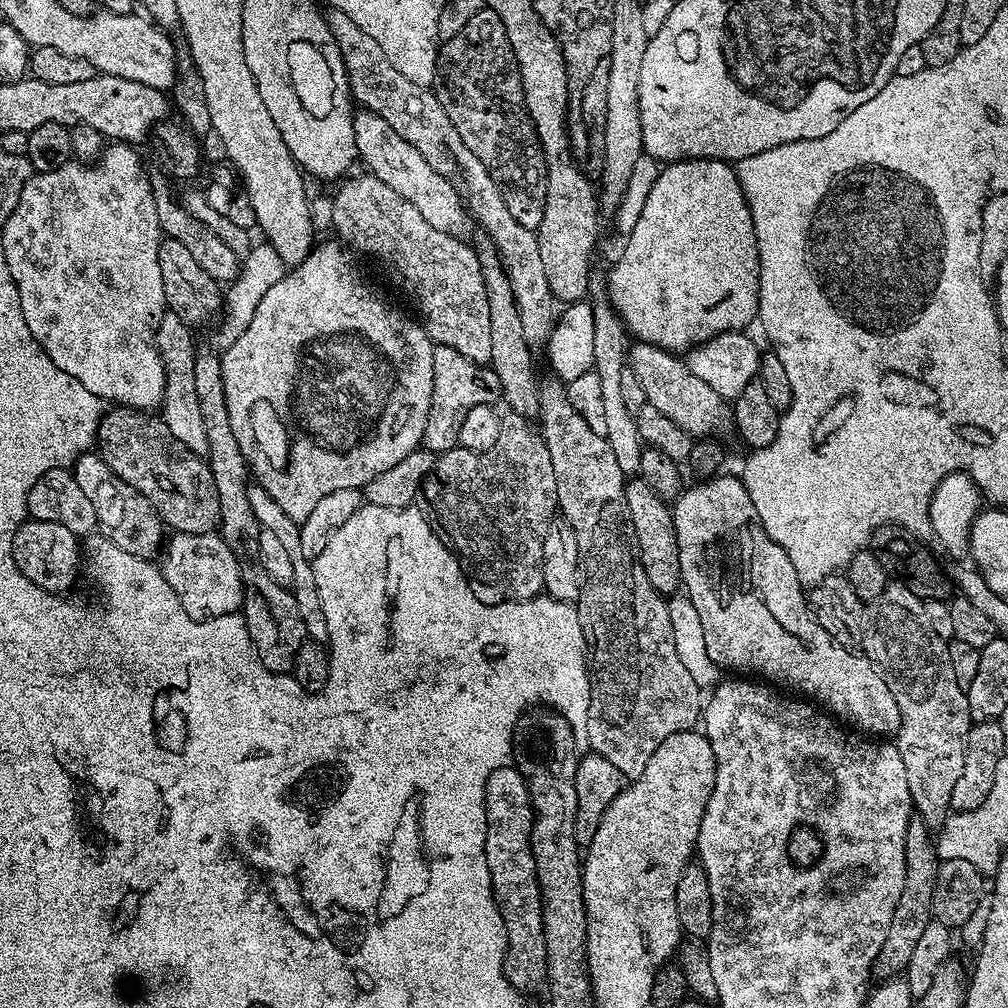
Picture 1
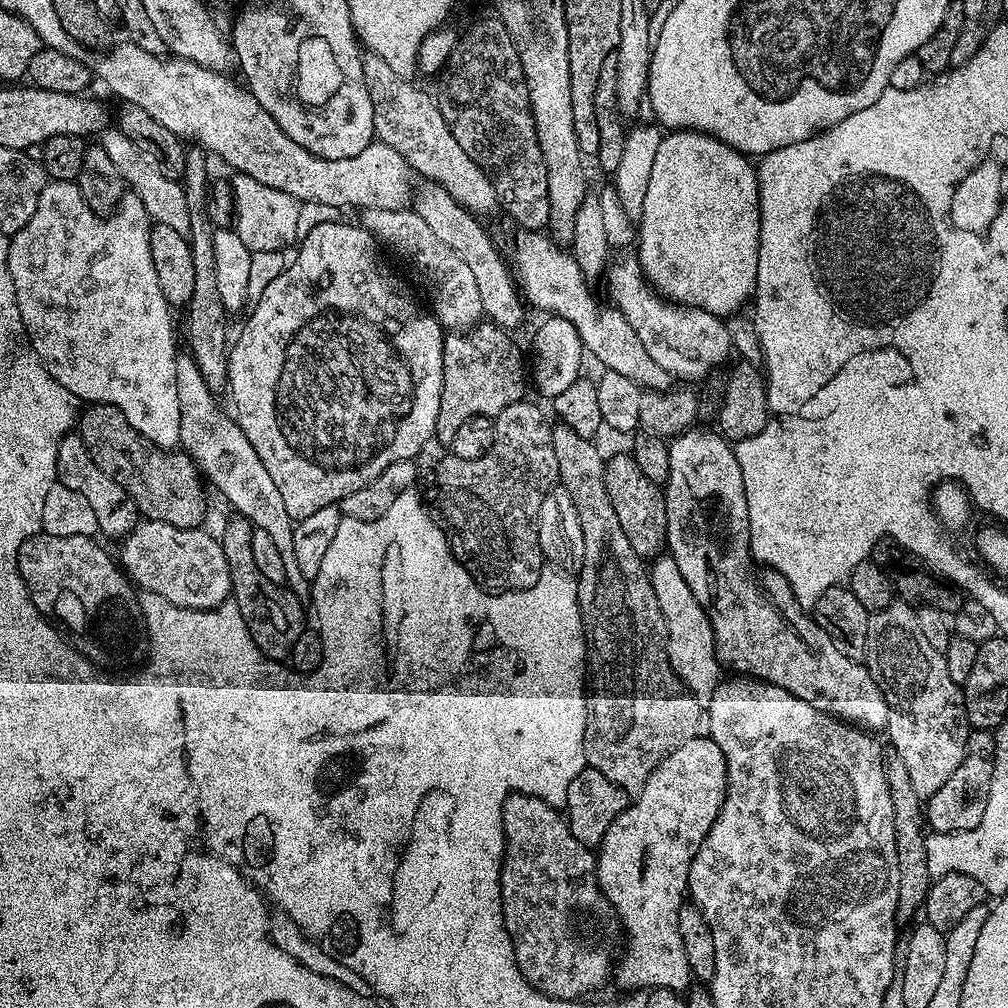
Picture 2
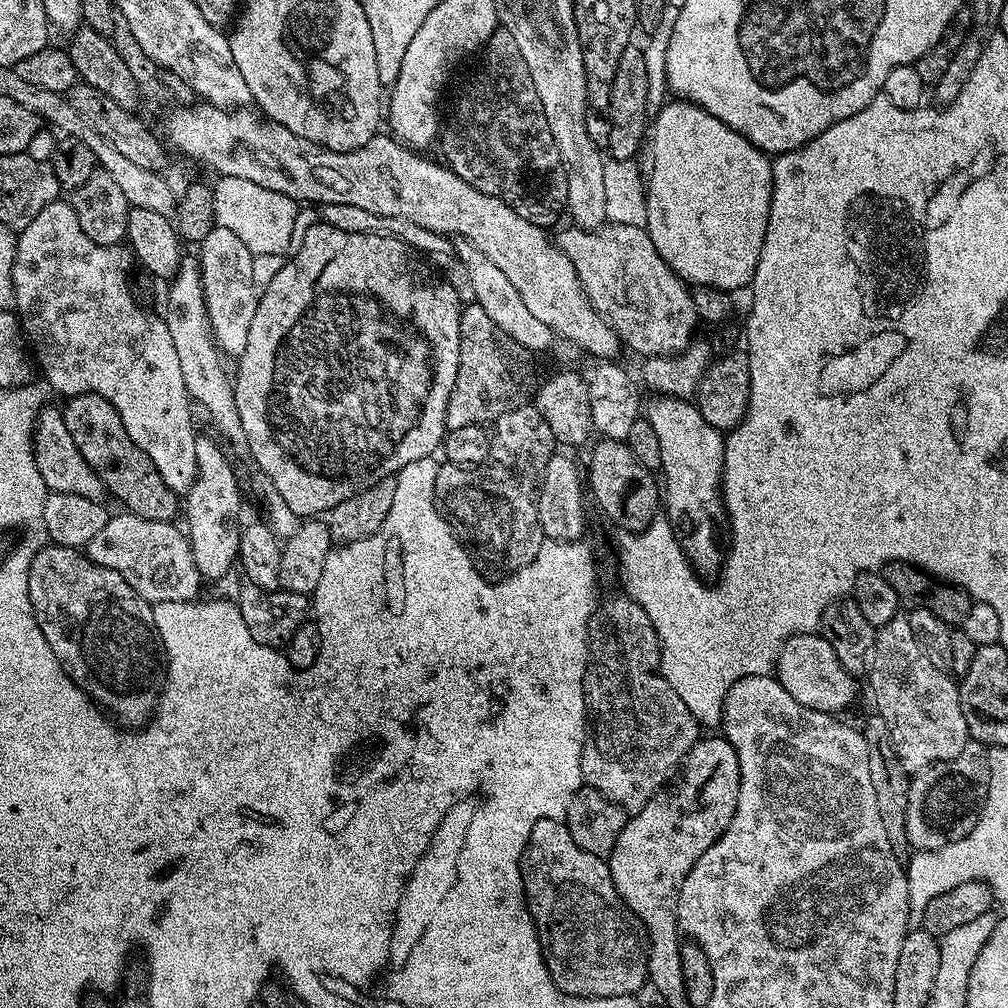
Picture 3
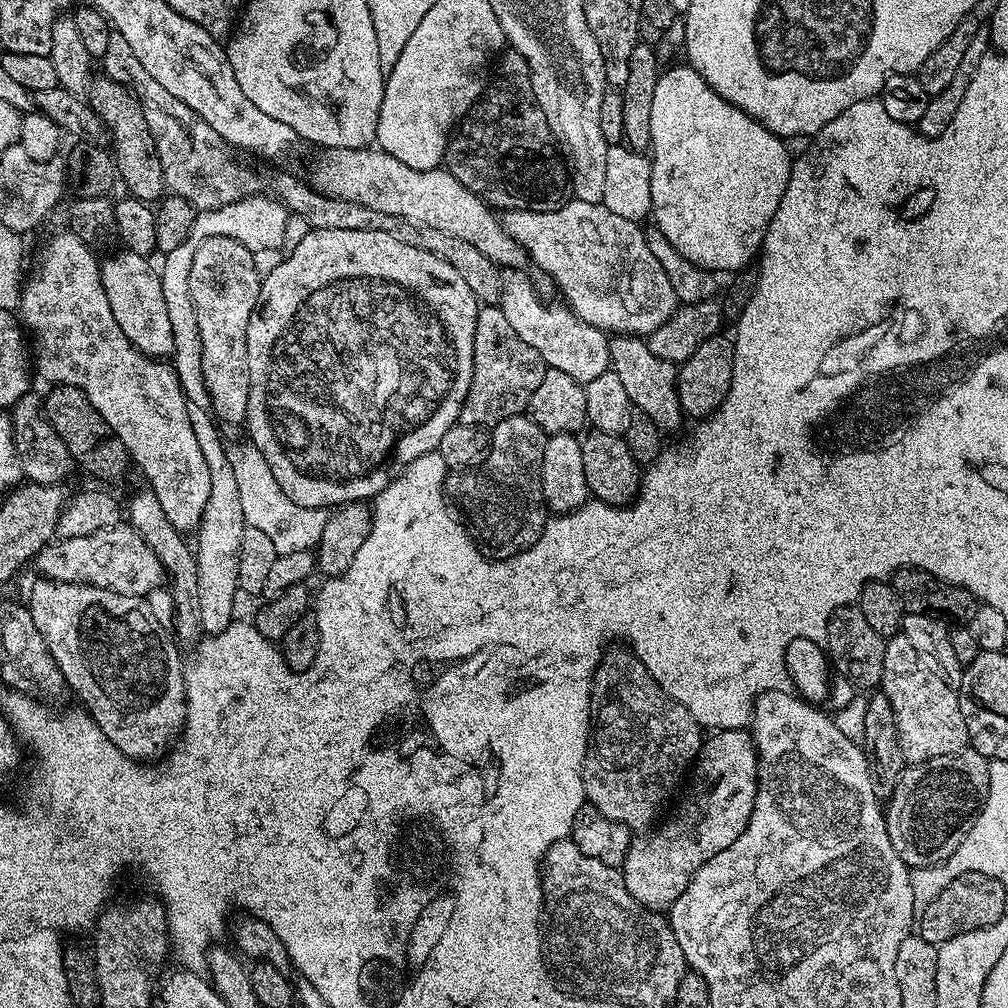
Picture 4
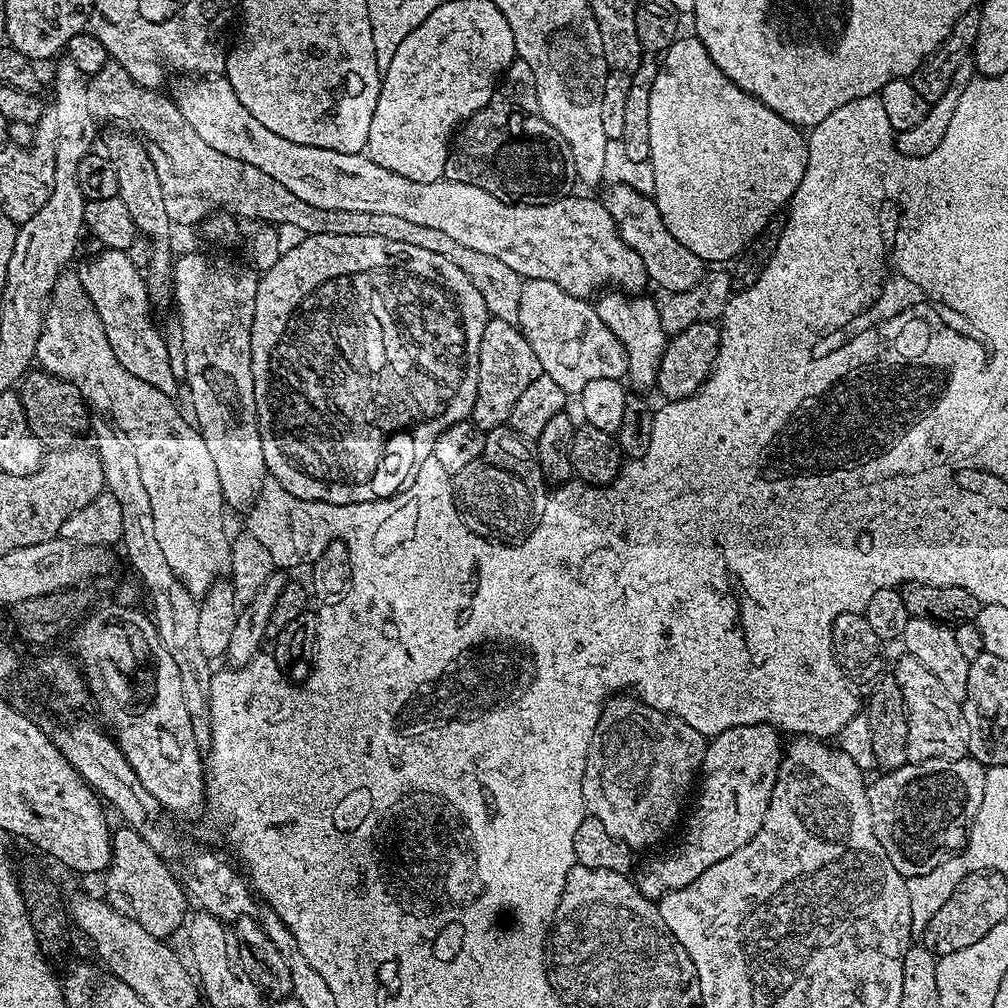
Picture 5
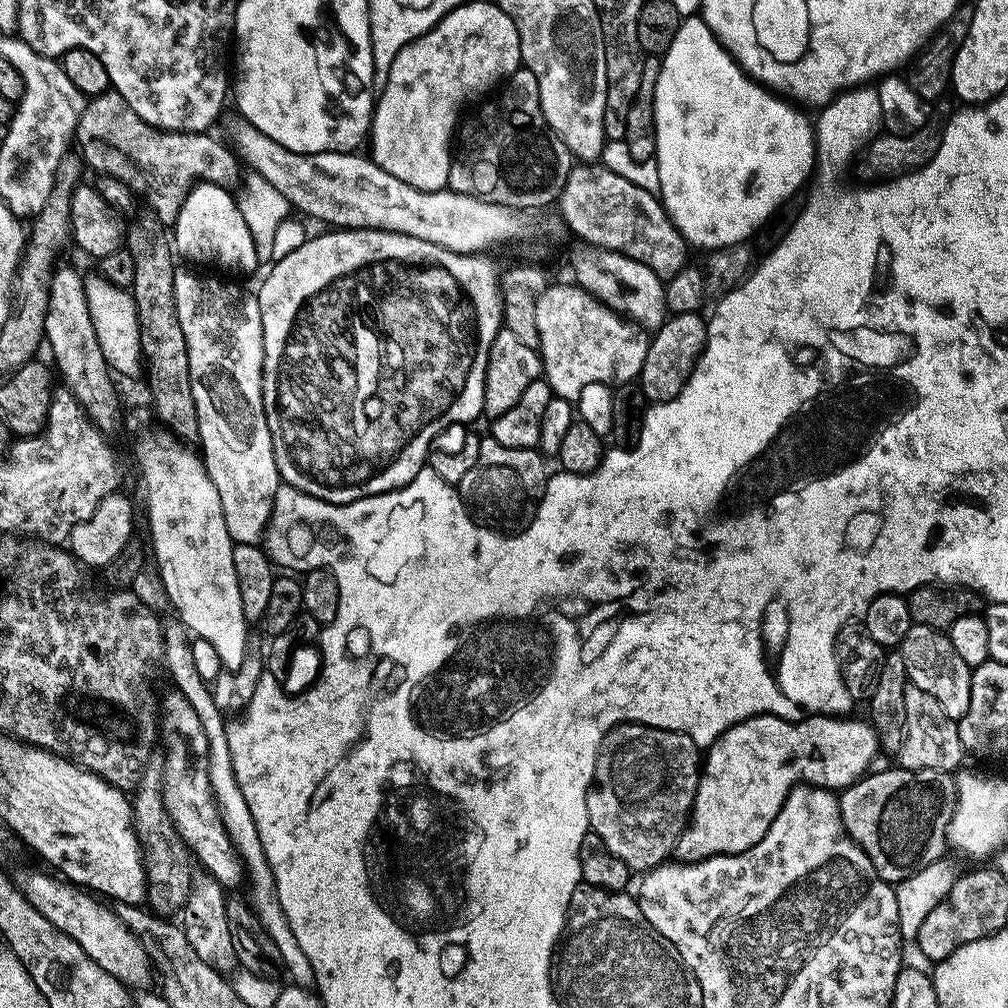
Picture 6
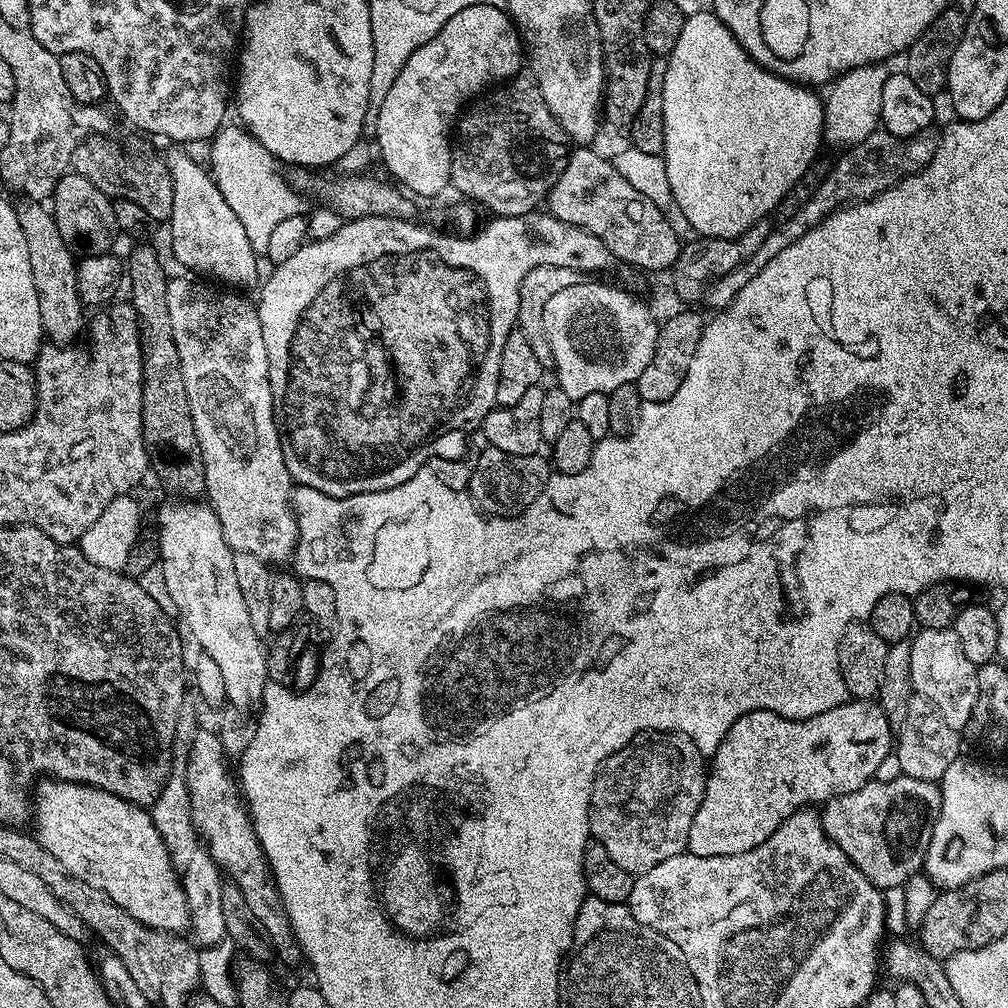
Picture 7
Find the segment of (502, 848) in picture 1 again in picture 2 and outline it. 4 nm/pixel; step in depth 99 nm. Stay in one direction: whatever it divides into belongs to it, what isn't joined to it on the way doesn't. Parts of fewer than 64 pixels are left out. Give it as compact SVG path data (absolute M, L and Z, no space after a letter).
M521 792L508 795L504 803L504 864L500 867L504 929L510 934L516 965L526 982L537 992L553 996L555 1000L579 1001L580 996L598 991L614 976L622 925L610 902L600 893L600 883L596 881L596 857L593 849L582 846L582 842L568 832L567 819L551 804Z

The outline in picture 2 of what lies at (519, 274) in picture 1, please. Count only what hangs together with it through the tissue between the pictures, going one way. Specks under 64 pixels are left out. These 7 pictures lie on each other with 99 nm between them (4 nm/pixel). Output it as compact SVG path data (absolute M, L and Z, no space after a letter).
M373 52L364 56L362 78L366 78L370 106L374 106L375 139L379 143L398 150L417 177L425 176L425 181L442 186L450 198L477 217L485 218L497 211L496 191L488 175L470 154L466 154L466 150L462 150L462 146L458 146L458 138L454 138L446 118L442 118L439 104L431 95L415 88L411 79L394 74L394 70Z

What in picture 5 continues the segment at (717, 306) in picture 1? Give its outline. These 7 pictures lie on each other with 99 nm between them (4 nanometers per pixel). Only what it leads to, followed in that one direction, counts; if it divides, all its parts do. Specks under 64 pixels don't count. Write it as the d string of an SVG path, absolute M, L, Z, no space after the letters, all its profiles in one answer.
M684 34L673 41L668 50L663 53L656 69L654 86L650 90L650 154L648 160L652 162L654 168L652 196L658 206L658 214L662 214L662 222L666 222L666 230L670 230L670 234L674 234L674 238L678 238L678 242L682 242L686 250L694 250L694 254L698 254L698 258L702 258L709 265L720 266L723 265L720 264L723 260L735 261L745 246L758 233L767 229L773 216L791 201L794 190L798 190L798 182L802 182L802 174L808 172L808 141L805 133L796 125L786 122L786 118L774 114L770 106L766 106L756 97L746 94L734 82L730 82L730 78L726 78L726 74L722 74L722 70L714 66L710 54L706 54L706 46L702 46L702 42L697 40L695 35L685 36Z

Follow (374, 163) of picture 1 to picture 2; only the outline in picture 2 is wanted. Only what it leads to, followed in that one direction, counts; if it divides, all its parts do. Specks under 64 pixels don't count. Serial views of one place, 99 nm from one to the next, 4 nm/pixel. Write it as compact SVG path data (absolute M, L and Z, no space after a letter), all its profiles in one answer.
M431 182L423 186L425 188L421 192L419 189L415 193L414 211L422 218L422 222L426 222L426 226L430 226L430 230L434 230L434 234L438 234L438 238L442 238L442 242L446 242L446 246L450 246L450 250L454 250L454 254L458 254L458 258L462 258L462 262L466 262L467 268L474 274L475 284L478 285L484 316L505 330L518 327L524 320L525 305L522 303L521 293L514 283L513 273L506 260L504 265L499 250L488 237L487 230L480 225L483 223L457 200L450 198L450 194L446 194L442 186Z

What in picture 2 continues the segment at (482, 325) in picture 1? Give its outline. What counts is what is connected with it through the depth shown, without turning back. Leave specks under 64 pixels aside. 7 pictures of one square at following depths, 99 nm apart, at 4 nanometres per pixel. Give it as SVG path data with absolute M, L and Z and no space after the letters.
M365 208L362 216L362 227L376 237L387 251L389 248L390 251L397 252L408 263L409 270L420 279L421 286L432 299L430 311L441 328L464 332L475 329L481 323L484 307L482 298L478 295L478 285L474 282L474 274L467 268L466 262L462 262L462 258L458 258L458 254L454 254L454 250L450 250L450 246L446 246L446 242L442 242L442 238L438 238L430 226L426 226L426 222L422 222L417 212L408 208Z

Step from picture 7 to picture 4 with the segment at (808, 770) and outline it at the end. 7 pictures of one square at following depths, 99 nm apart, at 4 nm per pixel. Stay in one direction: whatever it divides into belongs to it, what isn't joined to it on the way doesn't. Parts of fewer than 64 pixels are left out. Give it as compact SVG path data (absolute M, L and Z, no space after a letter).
M726 728L709 736L712 737L701 743L694 761L696 781L684 808L684 820L661 823L637 835L622 865L626 890L651 912L667 913L703 864L726 850L746 830L746 822L750 822L754 810L758 758L751 731Z

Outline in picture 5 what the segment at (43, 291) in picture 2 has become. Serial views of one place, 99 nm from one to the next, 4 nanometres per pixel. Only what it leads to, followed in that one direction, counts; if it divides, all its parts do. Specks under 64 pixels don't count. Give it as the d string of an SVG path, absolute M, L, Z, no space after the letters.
M65 270L57 278L38 338L35 363L51 376L78 386L88 408L111 420L119 432L130 438L154 510L154 530L162 554L188 593L203 597L228 566L230 532L224 529L226 505L218 470L214 470L200 429L180 413L169 393L136 378L118 362L98 310L75 271Z

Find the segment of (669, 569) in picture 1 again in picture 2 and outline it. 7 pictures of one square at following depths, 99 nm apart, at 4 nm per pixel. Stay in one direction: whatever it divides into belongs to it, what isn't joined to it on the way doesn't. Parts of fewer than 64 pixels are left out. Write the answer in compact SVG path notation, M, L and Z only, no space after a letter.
M627 452L617 456L608 456L604 462L606 478L606 494L610 494L614 514L618 514L618 522L630 546L634 546L634 554L641 558L655 558L665 551L668 542L666 530L666 502L664 489L661 485L650 482L646 474L638 467L638 462Z

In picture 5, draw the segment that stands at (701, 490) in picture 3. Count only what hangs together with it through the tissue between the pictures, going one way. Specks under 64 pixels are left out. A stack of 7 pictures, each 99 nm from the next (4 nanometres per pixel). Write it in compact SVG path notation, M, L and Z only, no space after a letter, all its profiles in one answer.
M608 290L595 301L594 307L598 318L602 318L606 326L610 326L610 334L614 334L614 338L618 338L618 342L622 342L626 350L628 355L627 383L636 390L651 389L656 383L658 366L662 362L662 354L670 339L669 333L665 332L662 326L657 301L655 299L652 301L648 294L628 295L619 290Z

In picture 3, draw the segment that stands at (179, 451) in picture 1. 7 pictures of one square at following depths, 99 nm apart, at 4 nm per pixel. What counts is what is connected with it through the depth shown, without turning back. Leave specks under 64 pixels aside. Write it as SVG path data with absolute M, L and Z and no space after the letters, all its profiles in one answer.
M93 392L69 396L63 401L62 411L66 430L70 430L70 438L74 438L74 446L78 446L78 451L86 462L98 474L101 485L116 500L124 503L123 507L134 513L143 520L167 520L175 521L177 493L162 482L162 474L146 458L138 446L130 439L130 434L126 434L126 426L122 426L122 418L118 410L106 398L102 398Z

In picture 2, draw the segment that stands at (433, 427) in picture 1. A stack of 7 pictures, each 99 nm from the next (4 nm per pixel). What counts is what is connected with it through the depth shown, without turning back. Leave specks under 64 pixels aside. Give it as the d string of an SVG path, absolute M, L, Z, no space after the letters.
M481 322L476 325L471 334L449 331L444 337L442 346L442 394L438 402L438 422L436 423L435 439L441 440L444 446L454 442L454 434L462 427L466 418L475 416L496 417L506 410L515 400L525 399L524 380L526 384L526 364L520 361L520 352L505 329L491 322Z

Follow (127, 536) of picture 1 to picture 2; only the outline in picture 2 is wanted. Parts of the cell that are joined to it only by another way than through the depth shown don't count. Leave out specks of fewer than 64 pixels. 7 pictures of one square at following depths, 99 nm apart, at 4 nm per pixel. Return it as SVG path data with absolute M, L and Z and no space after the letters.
M79 431L69 432L58 446L56 479L62 486L70 486L70 490L78 490L78 494L82 494L86 502L90 502L94 518L98 518L98 526L103 535L123 538L136 527L138 523L136 504L130 498L130 494L126 494L126 490L122 490L122 486L118 486L114 478L110 478L110 474L98 470L94 458L90 458L86 450L86 442L82 442Z

